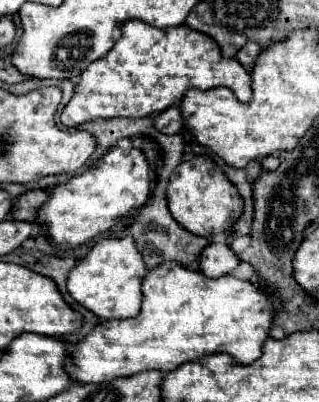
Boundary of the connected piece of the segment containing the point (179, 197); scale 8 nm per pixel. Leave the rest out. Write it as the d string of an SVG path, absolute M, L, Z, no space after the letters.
M202 154L182 162L172 172L166 196L172 216L196 236L212 236L216 232L230 230L244 210L244 200L238 188L226 178L226 174L220 170L218 164L214 164L210 156Z

